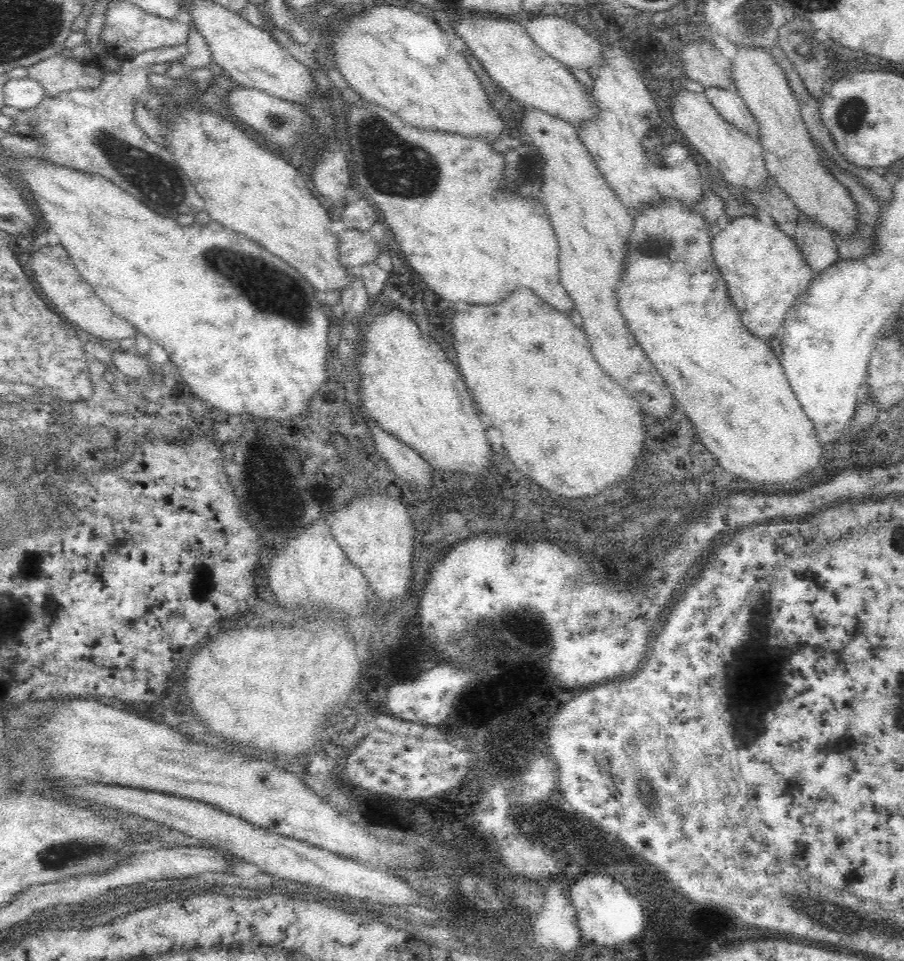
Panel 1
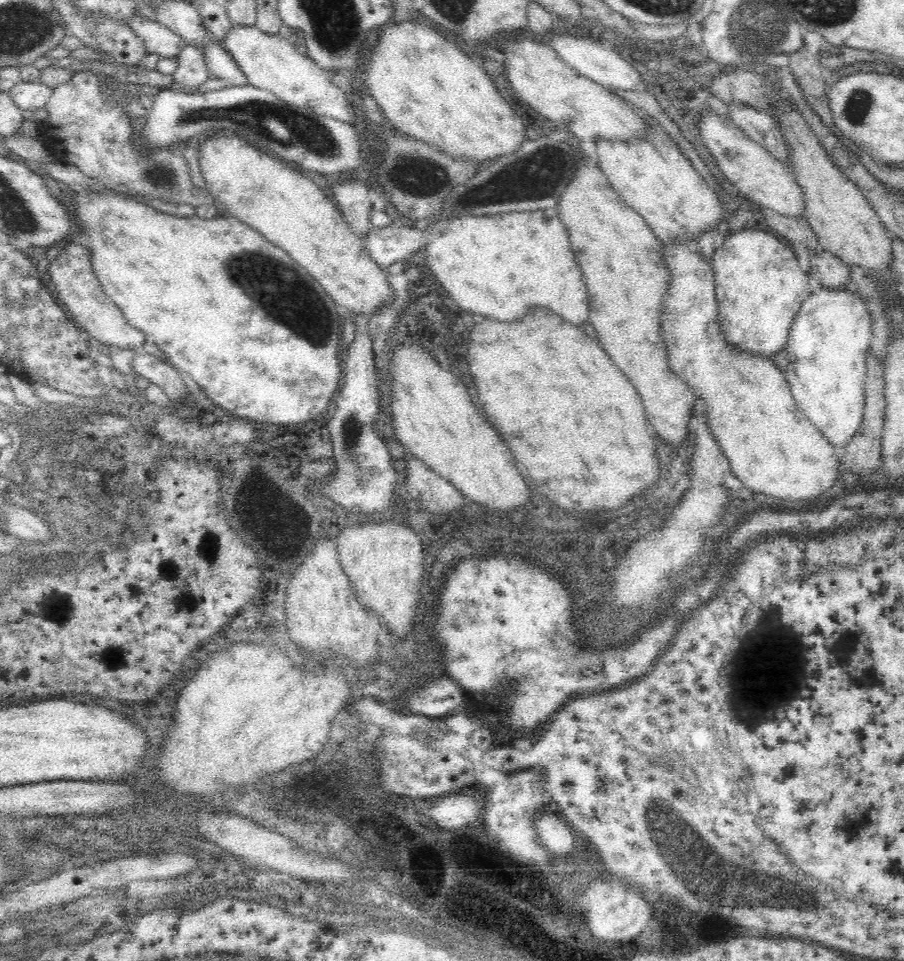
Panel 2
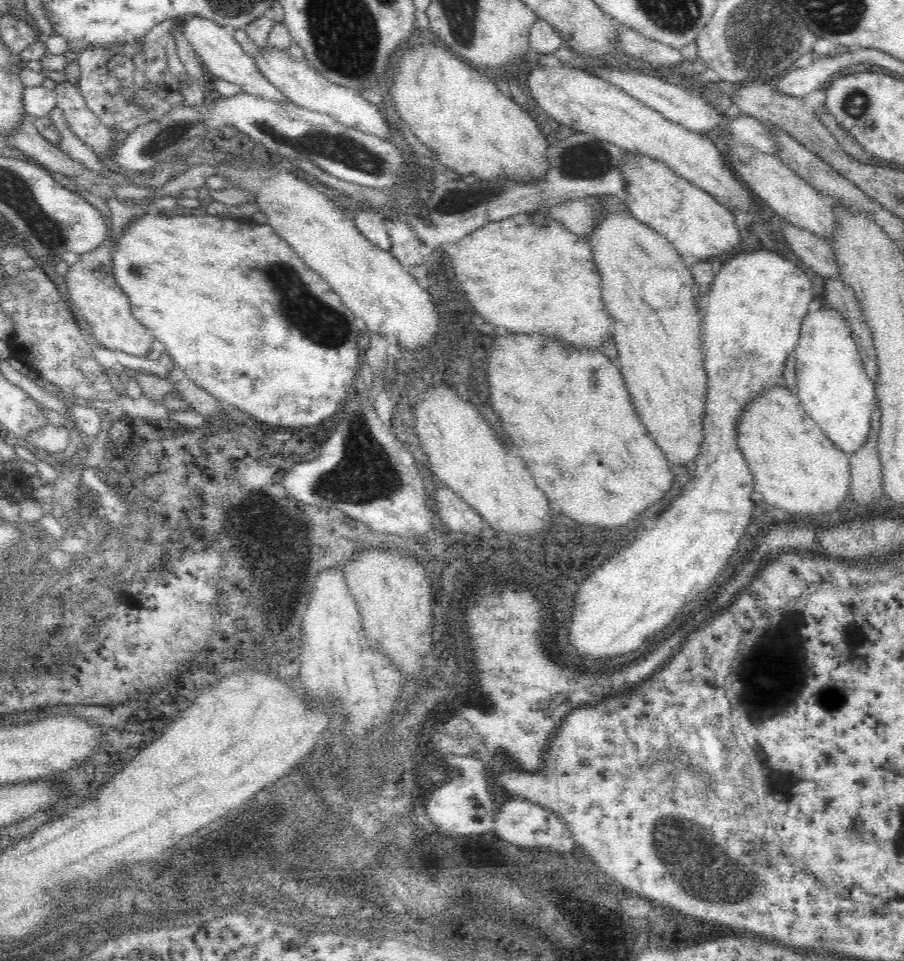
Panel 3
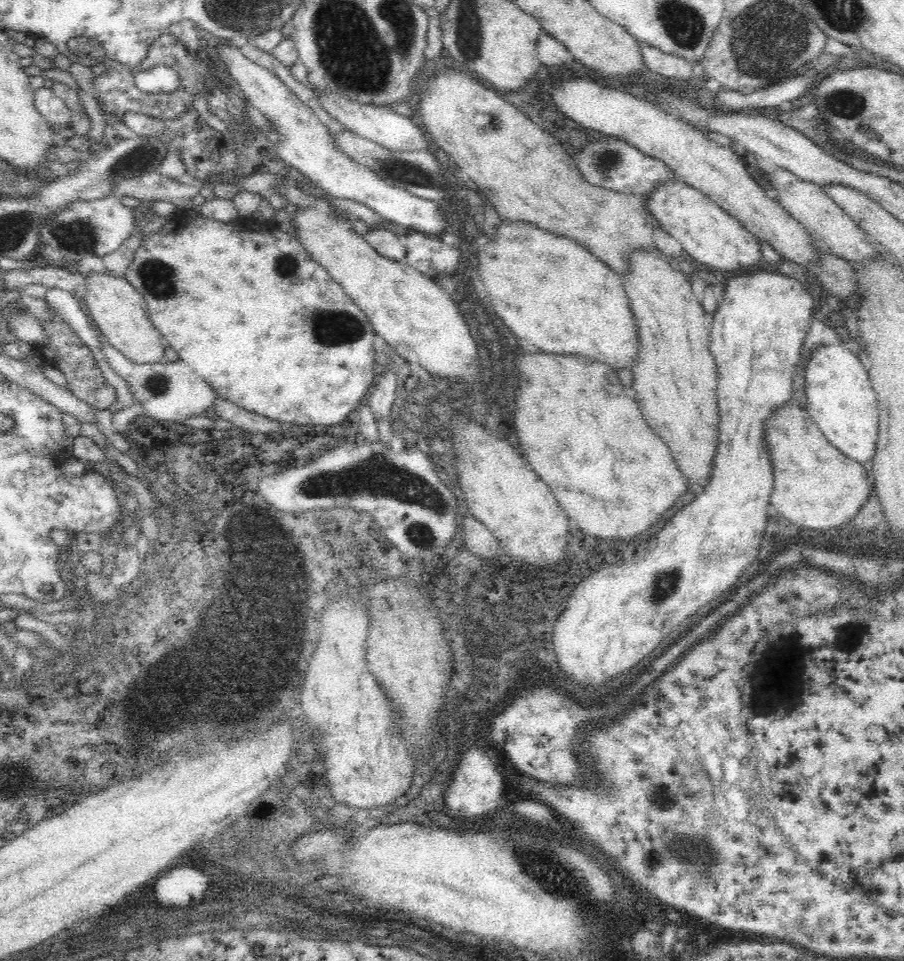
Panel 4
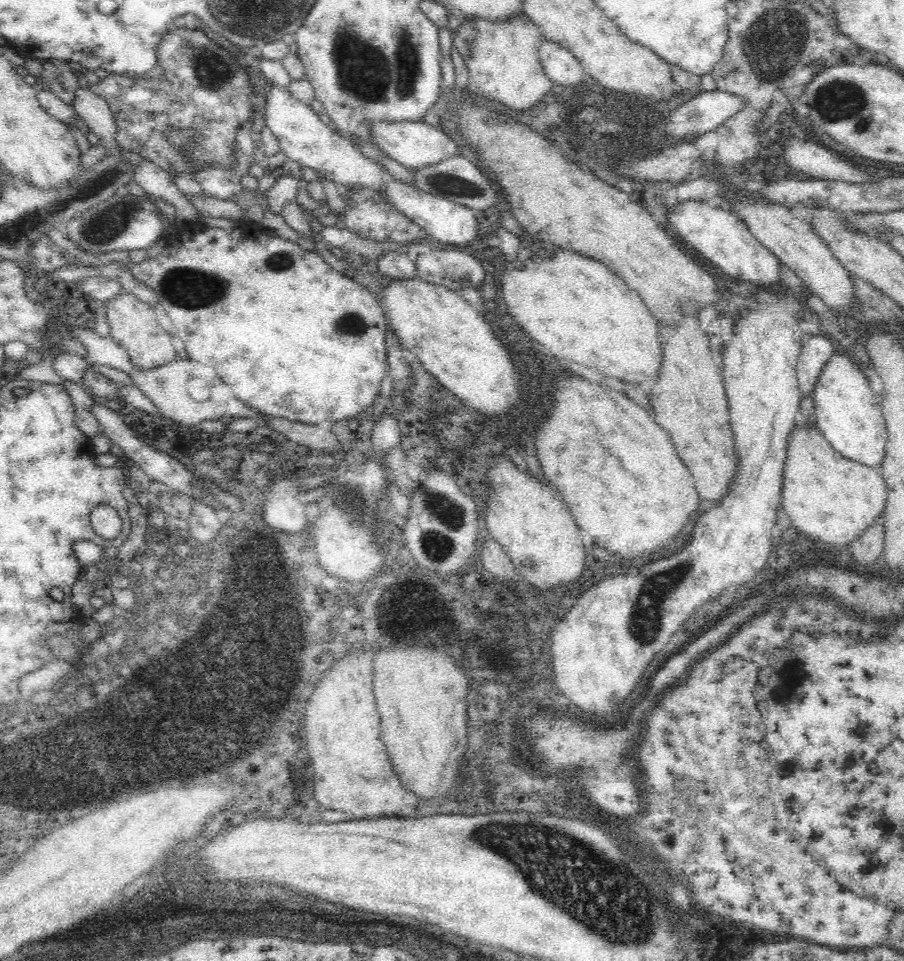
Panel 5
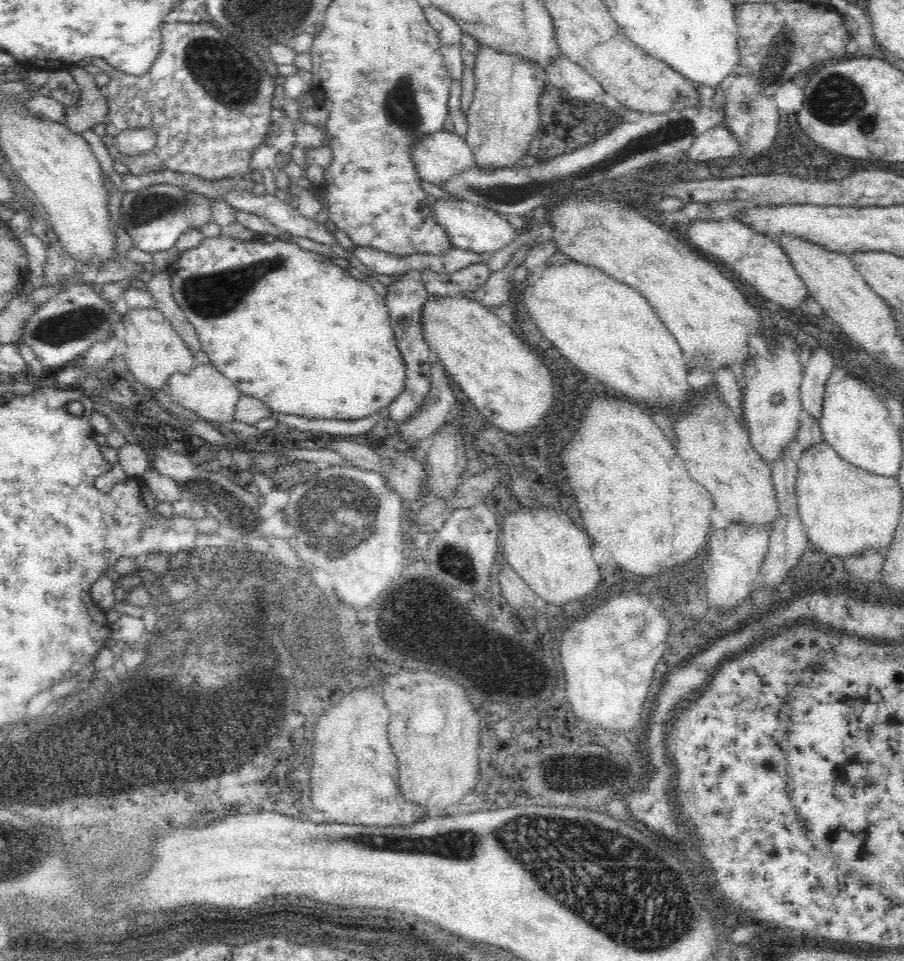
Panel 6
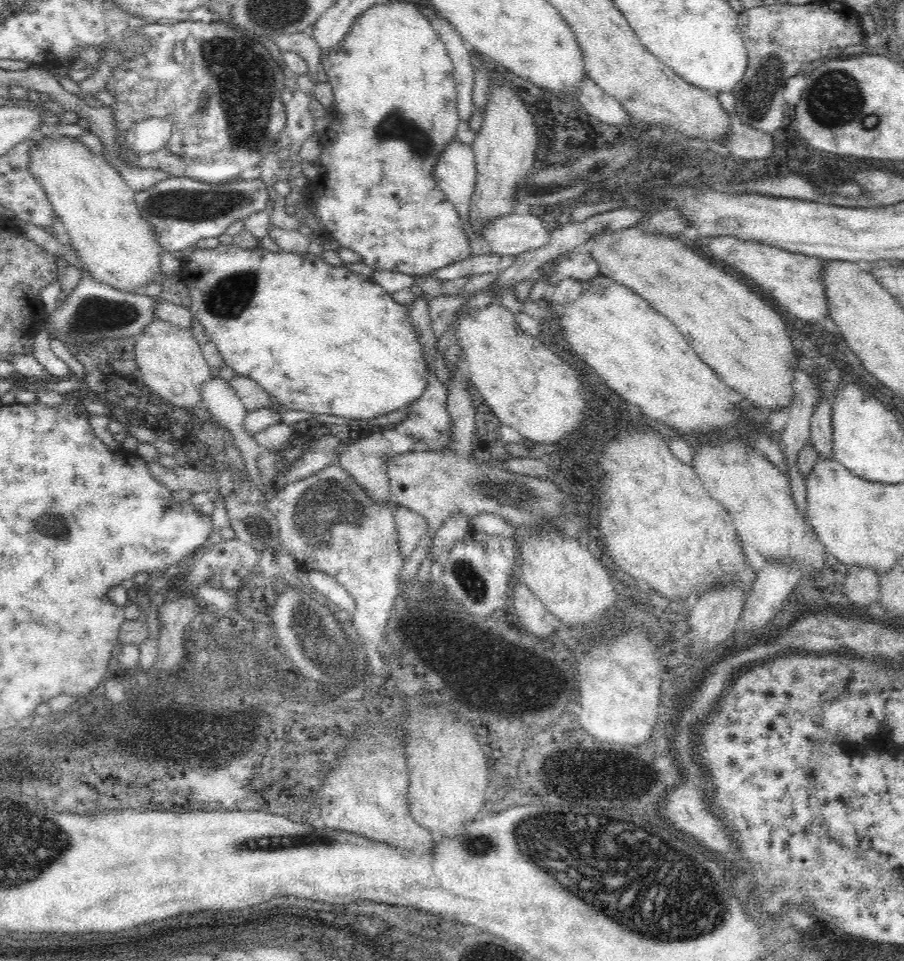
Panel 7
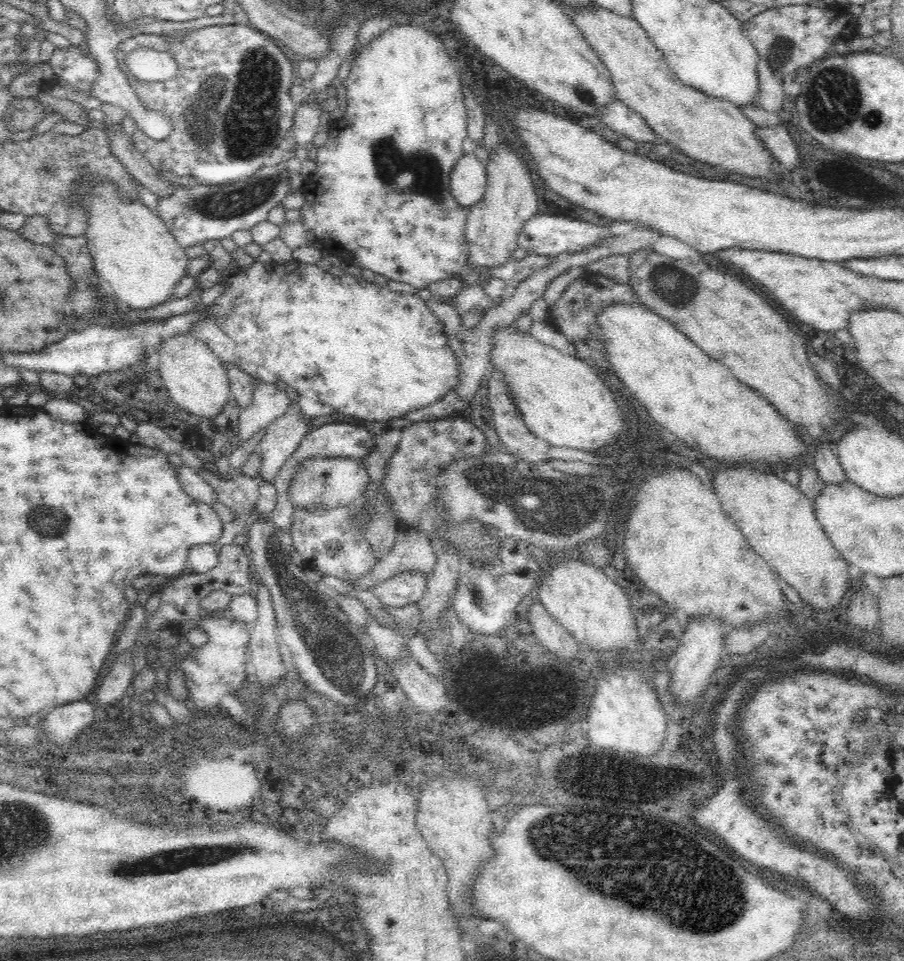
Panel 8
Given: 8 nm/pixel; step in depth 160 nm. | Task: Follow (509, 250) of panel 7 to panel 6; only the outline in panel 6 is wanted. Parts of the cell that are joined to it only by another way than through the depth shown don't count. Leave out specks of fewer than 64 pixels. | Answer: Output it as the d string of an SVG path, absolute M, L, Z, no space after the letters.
M434 200L432 209L434 209L433 217L438 221L438 225L444 227L450 241L458 249L480 254L482 252L495 253L516 242L522 234L508 221L506 215L469 201L444 202L444 200Z

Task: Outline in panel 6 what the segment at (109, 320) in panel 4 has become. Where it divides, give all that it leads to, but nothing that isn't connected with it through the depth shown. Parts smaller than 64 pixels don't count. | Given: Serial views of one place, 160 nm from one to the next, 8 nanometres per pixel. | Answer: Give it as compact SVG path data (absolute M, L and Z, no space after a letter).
M160 309L134 310L126 314L122 326L122 335L126 348L123 353L130 372L136 380L154 392L169 393L169 380L175 374L189 375L197 362L194 353L175 331L173 324L162 315Z

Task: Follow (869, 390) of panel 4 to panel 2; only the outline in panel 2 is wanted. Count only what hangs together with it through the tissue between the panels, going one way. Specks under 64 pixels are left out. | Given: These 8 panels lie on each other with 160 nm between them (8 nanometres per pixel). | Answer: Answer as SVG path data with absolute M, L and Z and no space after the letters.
M854 283L847 289L820 288L802 304L791 324L786 345L789 364L785 378L789 382L797 408L840 451L862 426L865 407L866 352L870 348L871 315L864 299L854 293Z

